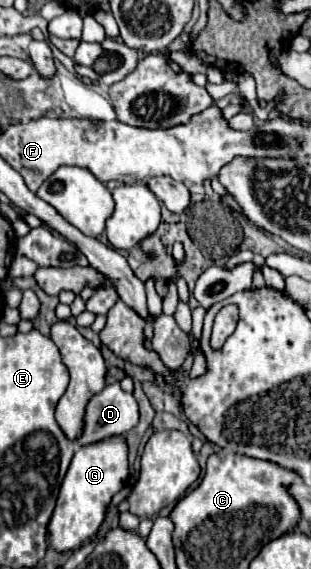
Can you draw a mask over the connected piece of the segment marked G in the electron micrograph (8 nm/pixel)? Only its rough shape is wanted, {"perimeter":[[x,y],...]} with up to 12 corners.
{"perimeter":[[127,444],[73,454],[47,540],[81,548],[129,476]]}

